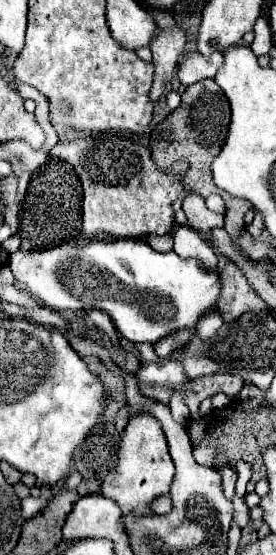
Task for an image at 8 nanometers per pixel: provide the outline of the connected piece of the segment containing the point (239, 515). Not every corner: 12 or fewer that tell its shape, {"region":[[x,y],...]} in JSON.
{"region":[[234,498],[234,522],[244,528],[250,510],[242,498]]}

